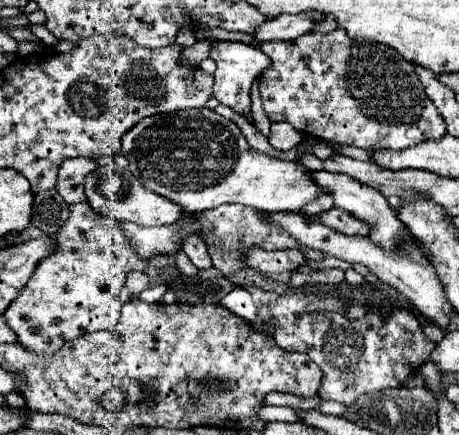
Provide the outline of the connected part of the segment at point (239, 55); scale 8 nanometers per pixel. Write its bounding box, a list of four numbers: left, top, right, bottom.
[210,41,270,123]

